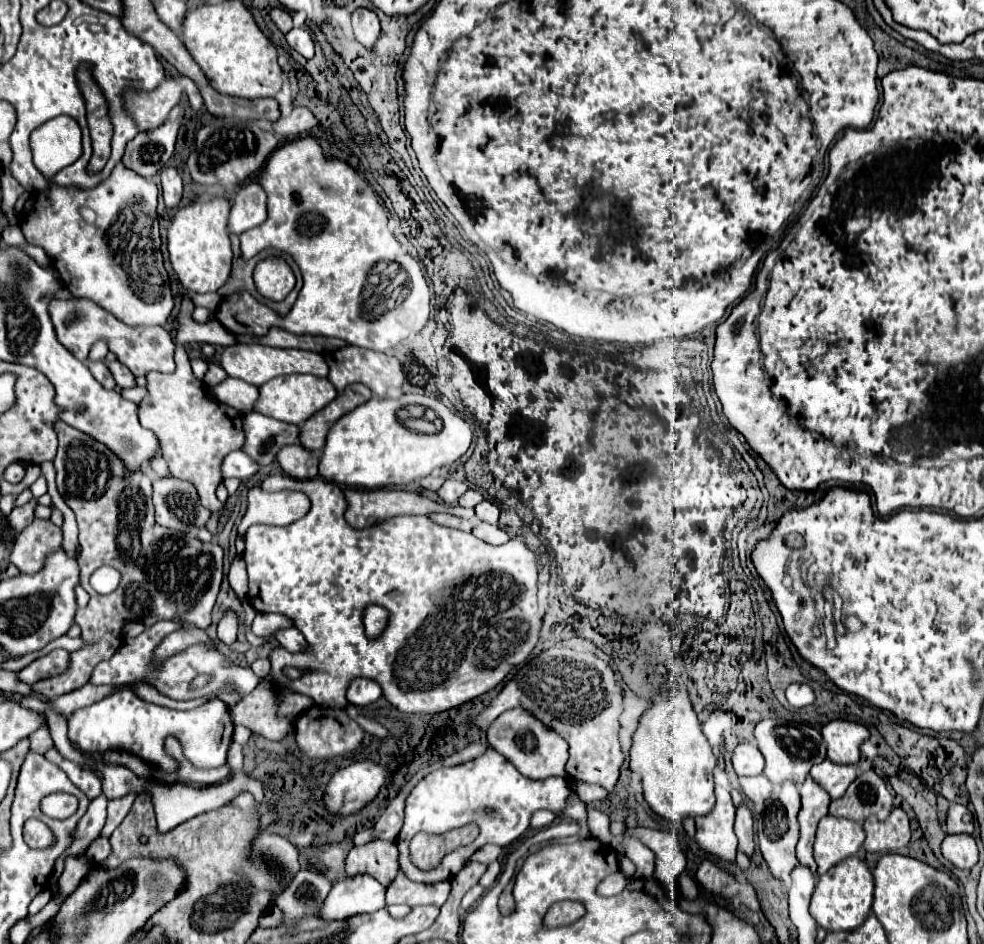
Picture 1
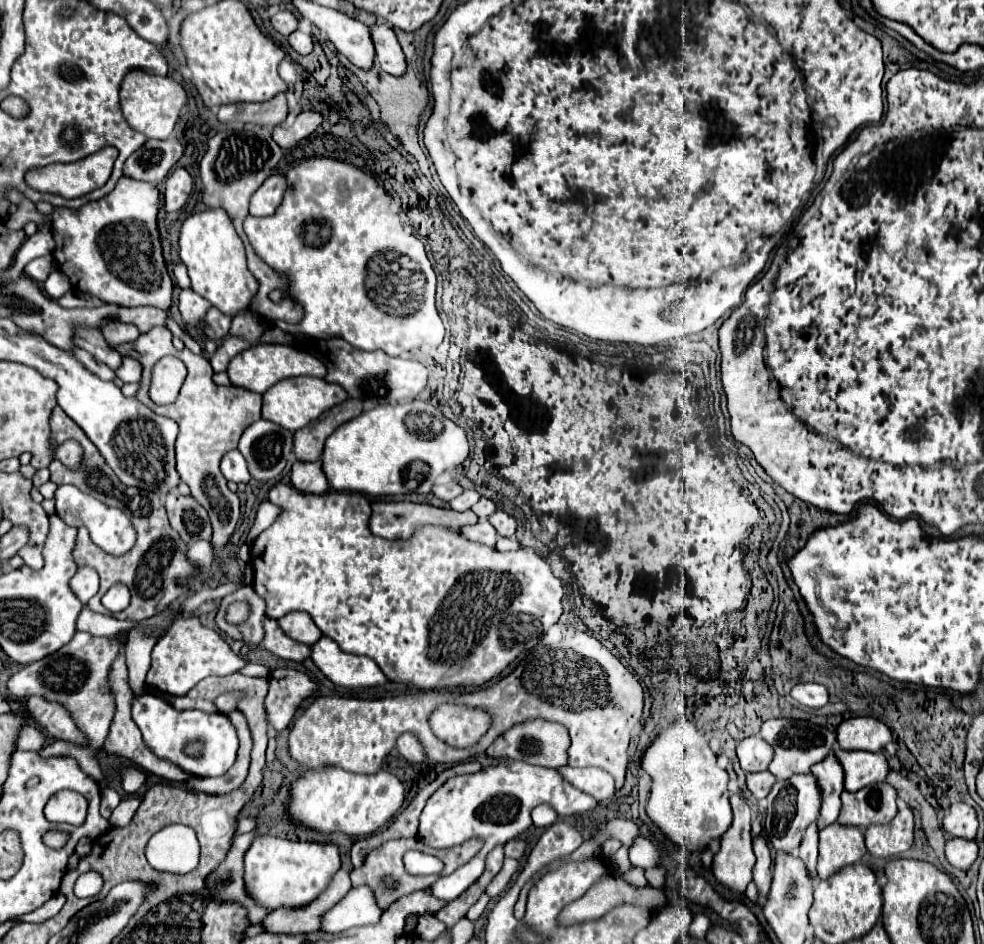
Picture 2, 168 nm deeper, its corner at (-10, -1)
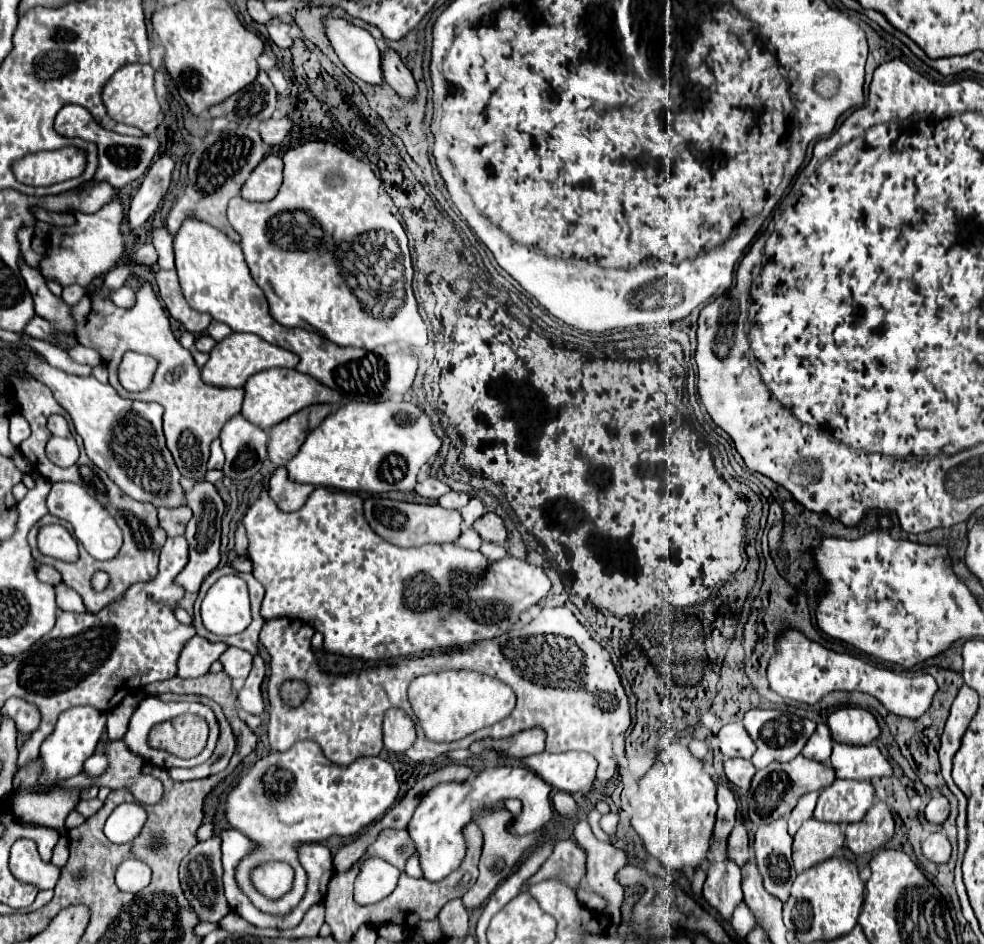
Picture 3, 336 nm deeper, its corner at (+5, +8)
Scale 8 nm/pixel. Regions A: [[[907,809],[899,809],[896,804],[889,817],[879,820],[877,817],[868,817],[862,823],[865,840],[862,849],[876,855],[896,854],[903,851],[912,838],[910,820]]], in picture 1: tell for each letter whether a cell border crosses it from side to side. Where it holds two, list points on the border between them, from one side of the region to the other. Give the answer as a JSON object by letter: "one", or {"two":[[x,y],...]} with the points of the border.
{"A":"one"}

